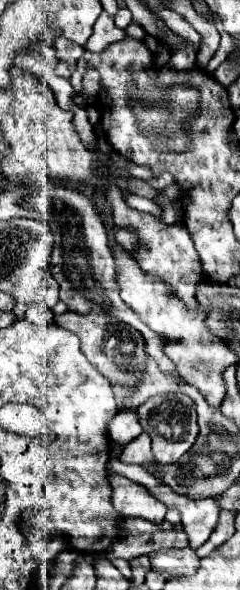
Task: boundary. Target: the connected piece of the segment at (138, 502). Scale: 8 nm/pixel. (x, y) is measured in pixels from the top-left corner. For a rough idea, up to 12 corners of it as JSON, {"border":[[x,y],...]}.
{"border":[[114,485],[112,505],[124,517],[160,525],[166,507],[142,485]]}

